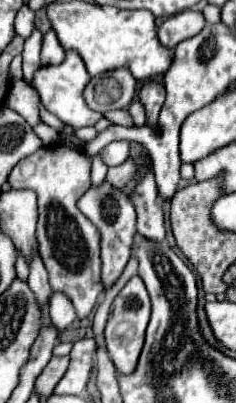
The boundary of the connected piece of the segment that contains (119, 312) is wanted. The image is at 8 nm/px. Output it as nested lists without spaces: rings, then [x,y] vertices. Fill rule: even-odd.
[[[133,276],[121,288],[121,292],[115,296],[115,300],[111,304],[107,328],[105,328],[105,344],[107,344],[109,356],[115,362],[115,368],[117,368],[119,374],[133,374],[135,372],[137,360],[139,360],[139,354],[141,354],[141,348],[143,348],[143,342],[145,342],[145,328],[147,328],[149,316],[151,316],[149,294],[147,294],[141,278]]]

